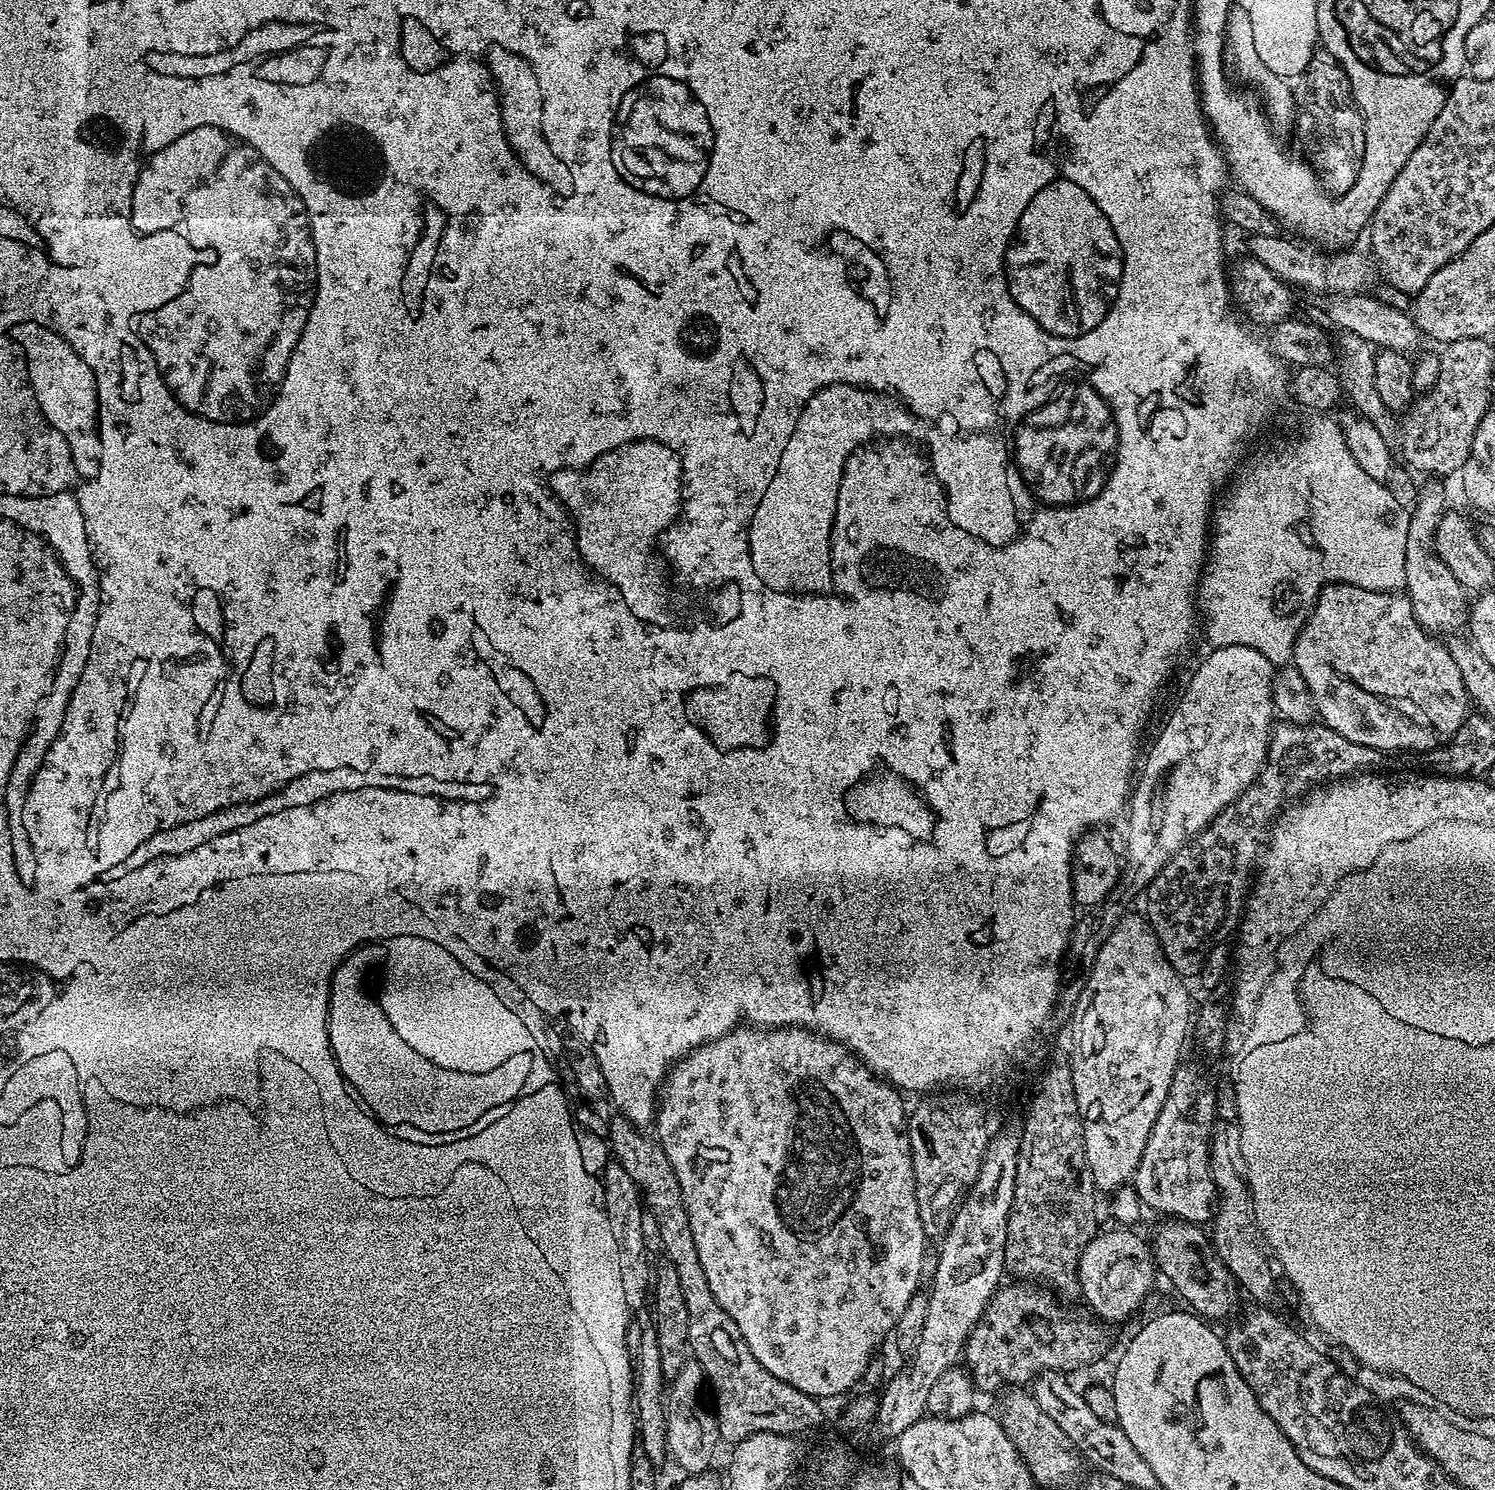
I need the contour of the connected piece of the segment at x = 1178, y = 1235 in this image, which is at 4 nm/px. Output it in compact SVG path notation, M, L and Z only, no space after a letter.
M1164 1222L1164 1225L1156 1232L1156 1237L1150 1240L1152 1257L1155 1260L1155 1267L1159 1275L1165 1276L1172 1283L1172 1288L1185 1300L1187 1307L1195 1315L1208 1322L1224 1320L1228 1316L1228 1311L1240 1300L1241 1289L1237 1280L1232 1276L1230 1270L1223 1264L1222 1258L1216 1253L1212 1237L1199 1224L1186 1224L1183 1222Z

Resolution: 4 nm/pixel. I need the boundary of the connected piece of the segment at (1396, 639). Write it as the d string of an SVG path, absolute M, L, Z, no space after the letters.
M1325 584L1318 594L1316 605L1308 613L1308 621L1304 623L1303 630L1298 634L1296 644L1292 648L1291 663L1300 671L1302 678L1306 678L1306 686L1316 704L1315 715L1327 728L1342 734L1342 738L1350 738L1350 742L1358 742L1358 746L1370 746L1385 754L1391 754L1391 752L1427 754L1447 744L1470 715L1470 699L1466 686L1463 685L1462 674L1458 670L1458 665L1454 662L1454 658L1451 657L1447 647L1443 643L1440 645L1436 640L1439 639L1429 635L1423 626L1416 621L1416 615L1407 595L1400 592L1375 592L1374 590L1359 588L1353 584Z

